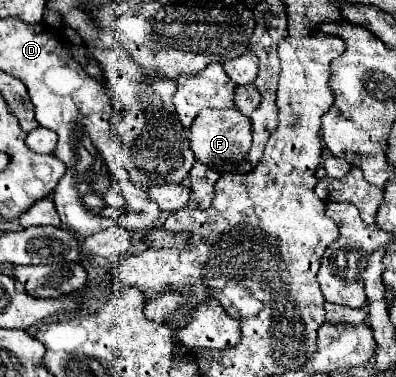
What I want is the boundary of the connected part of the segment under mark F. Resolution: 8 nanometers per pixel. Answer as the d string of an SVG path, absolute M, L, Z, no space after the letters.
M204 108L196 116L194 124L190 126L188 138L190 138L190 150L194 152L198 162L208 164L210 168L216 168L218 172L228 172L234 166L240 166L246 162L246 156L252 144L252 124L236 108L230 108L230 110Z

